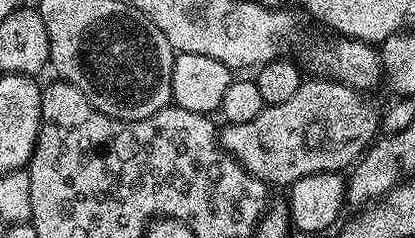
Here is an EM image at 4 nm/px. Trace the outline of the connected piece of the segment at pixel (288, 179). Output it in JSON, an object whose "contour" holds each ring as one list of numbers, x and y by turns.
{"contour":[[311,76,303,81,290,100,264,106,261,113,253,116,253,120,245,120,245,124,226,123,219,130,219,142,249,173,257,176,257,180,272,187,289,188,301,180,301,176,313,176,317,172,343,172,359,161,381,130,380,111,375,111,363,98,366,97,360,91,349,88,344,82]]}

